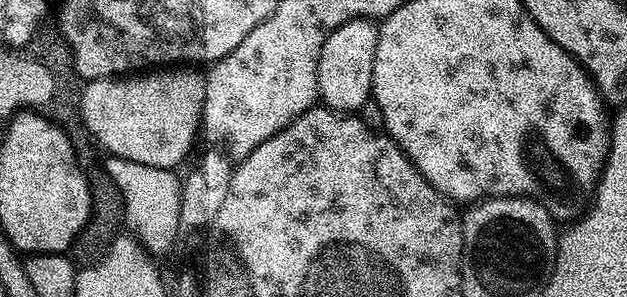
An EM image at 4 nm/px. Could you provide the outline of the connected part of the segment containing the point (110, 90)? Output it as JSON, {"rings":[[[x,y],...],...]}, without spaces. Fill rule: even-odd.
{"rings":[[[160,68],[155,72],[140,72],[135,76],[93,78],[81,89],[80,115],[95,145],[111,157],[125,158],[136,164],[172,170],[192,150],[196,133],[202,130],[204,116],[205,75],[195,74],[192,68]]]}

